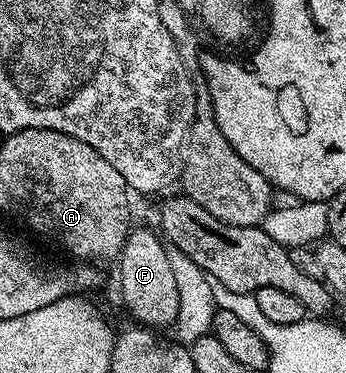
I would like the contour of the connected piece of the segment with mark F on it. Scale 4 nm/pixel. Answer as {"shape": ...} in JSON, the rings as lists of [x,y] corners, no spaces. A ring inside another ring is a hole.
{"shape":[[[131,227],[122,252],[118,255],[118,288],[122,291],[122,304],[130,311],[131,321],[151,330],[173,325],[180,310],[180,295],[176,288],[175,275],[169,262],[170,248],[163,237],[150,228]]]}

